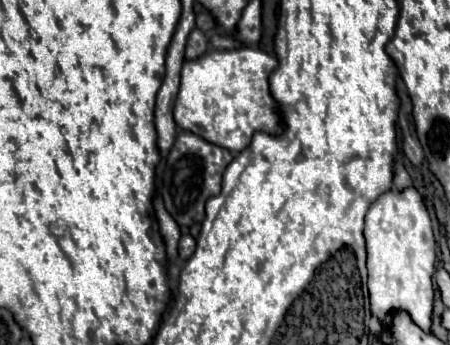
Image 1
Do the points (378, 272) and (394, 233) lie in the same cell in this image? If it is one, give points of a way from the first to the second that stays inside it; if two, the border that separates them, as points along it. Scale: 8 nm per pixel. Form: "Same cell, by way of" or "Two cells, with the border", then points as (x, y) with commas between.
Same cell, by way of (387, 253)

